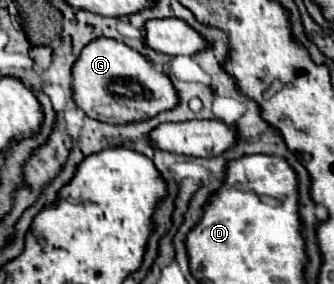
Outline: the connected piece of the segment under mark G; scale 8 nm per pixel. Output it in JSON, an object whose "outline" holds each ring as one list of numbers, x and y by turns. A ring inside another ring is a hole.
{"outline":[[97,38,83,46,77,62,73,64,73,100,77,108,83,110,89,118,111,124,117,124,117,120,145,120,157,116,163,110,175,108,179,102,171,86,171,80,163,72,155,72,153,64,145,56,113,38],[113,104,119,106,119,110,135,110,137,114,129,116,121,112,119,118,103,114,103,108]]}

